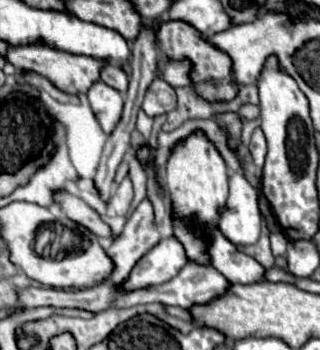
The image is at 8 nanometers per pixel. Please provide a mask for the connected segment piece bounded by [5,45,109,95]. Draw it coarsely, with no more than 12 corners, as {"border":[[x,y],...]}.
{"border":[[45,45],[11,47],[15,69],[43,75],[59,91],[87,93],[107,59]]}

